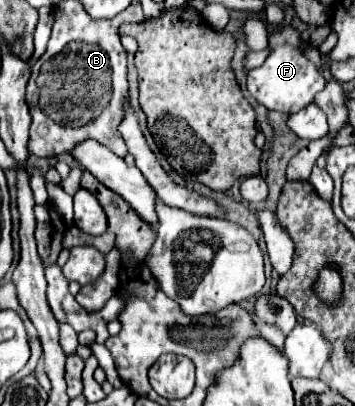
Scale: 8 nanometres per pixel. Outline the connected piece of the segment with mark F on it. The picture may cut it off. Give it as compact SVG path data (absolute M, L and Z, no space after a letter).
M286 24L279 27L281 28L273 28L273 32L268 38L268 45L271 47L272 52L267 56L267 60L263 62L263 66L259 66L247 74L247 90L251 92L251 96L257 102L267 106L269 110L285 112L285 114L291 116L291 114L303 110L305 106L309 106L313 102L315 94L319 90L323 90L325 78L315 68L315 64L311 64L297 50L297 46L301 44L297 30Z

